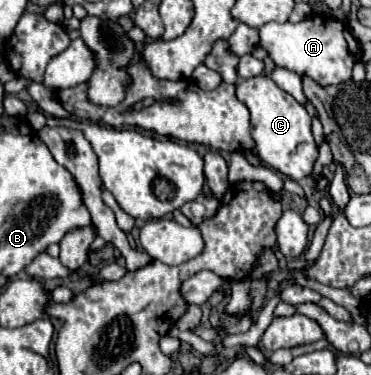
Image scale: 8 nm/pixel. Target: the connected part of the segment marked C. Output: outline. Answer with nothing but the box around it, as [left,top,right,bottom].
[236,75,318,181]

